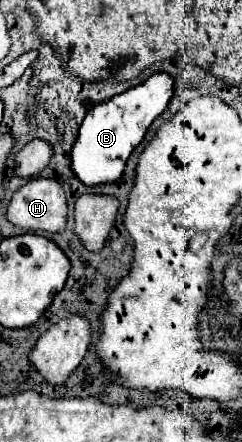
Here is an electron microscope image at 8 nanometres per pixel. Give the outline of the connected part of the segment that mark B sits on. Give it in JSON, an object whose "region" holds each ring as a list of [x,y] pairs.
{"region":[[[165,72],[153,74],[143,84],[105,100],[103,104],[95,104],[95,108],[87,110],[83,124],[79,126],[77,140],[71,148],[71,170],[85,186],[99,186],[119,180],[123,174],[125,162],[129,154],[139,146],[145,138],[151,122],[167,108],[173,96],[173,78]]]}

